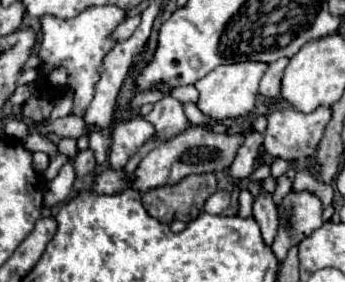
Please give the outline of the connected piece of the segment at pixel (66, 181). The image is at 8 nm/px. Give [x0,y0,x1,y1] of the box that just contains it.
[43,162,75,206]

